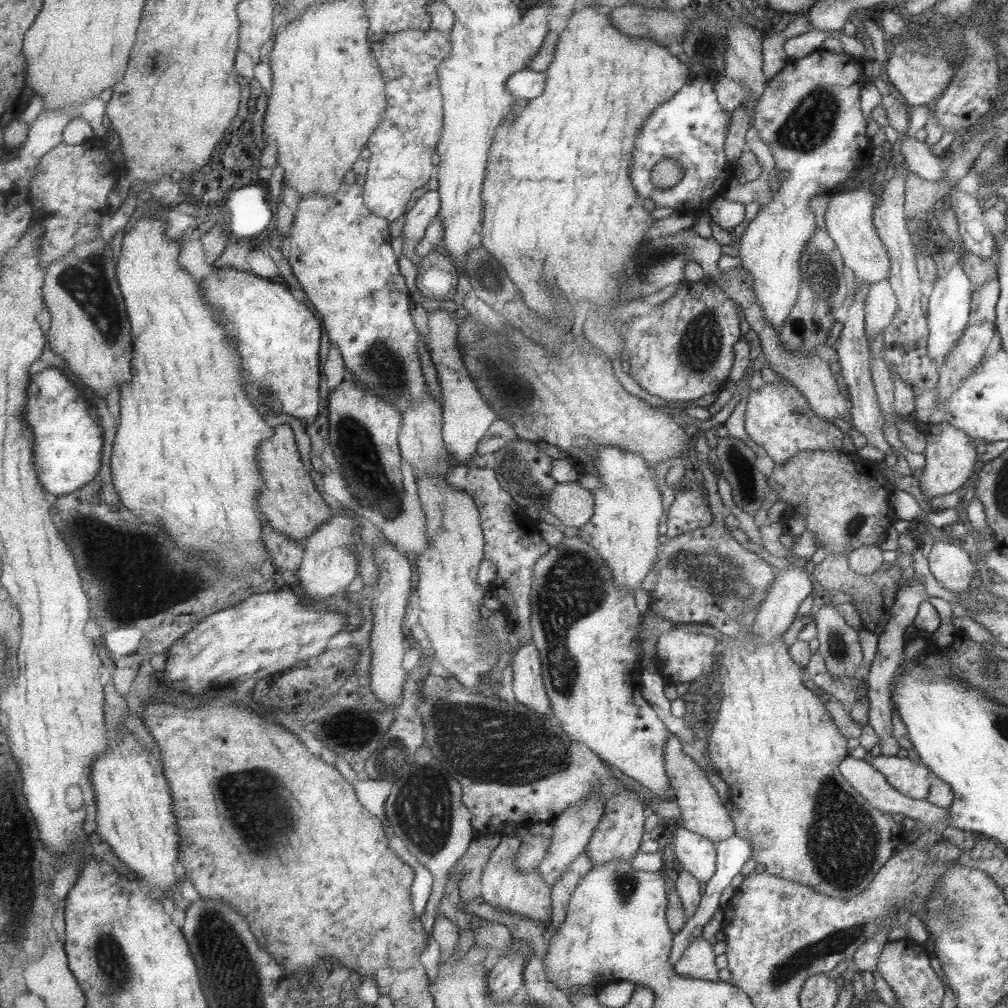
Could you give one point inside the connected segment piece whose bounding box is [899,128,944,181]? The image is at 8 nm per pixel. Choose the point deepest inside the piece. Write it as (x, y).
(922, 164)

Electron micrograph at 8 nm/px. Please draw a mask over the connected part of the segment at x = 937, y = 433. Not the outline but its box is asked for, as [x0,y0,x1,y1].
[917,423,977,502]

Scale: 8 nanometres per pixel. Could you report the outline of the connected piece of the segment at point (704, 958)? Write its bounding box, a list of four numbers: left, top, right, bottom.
[672,935,717,982]

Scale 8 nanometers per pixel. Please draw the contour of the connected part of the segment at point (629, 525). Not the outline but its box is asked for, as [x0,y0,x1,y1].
[576,447,663,592]

